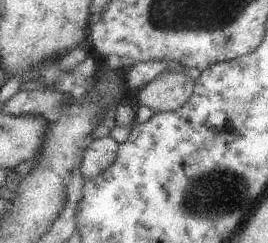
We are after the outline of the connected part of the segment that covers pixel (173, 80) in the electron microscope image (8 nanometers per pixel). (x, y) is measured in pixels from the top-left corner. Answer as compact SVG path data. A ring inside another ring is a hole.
M167 70L137 89L135 100L154 113L176 111L193 92L193 78Z

